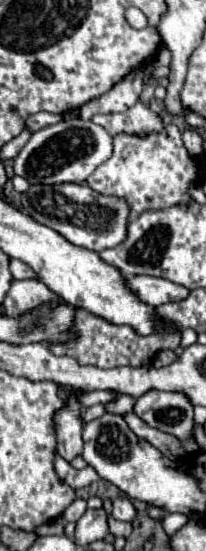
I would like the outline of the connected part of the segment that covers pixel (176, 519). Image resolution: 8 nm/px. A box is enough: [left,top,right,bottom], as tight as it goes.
[163,513,189,535]

